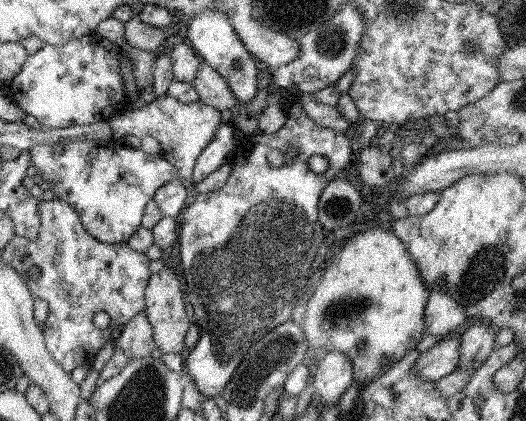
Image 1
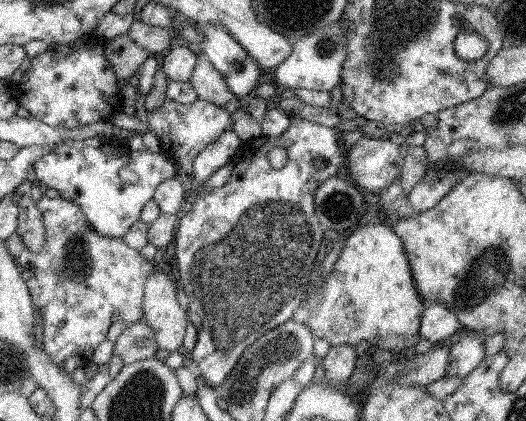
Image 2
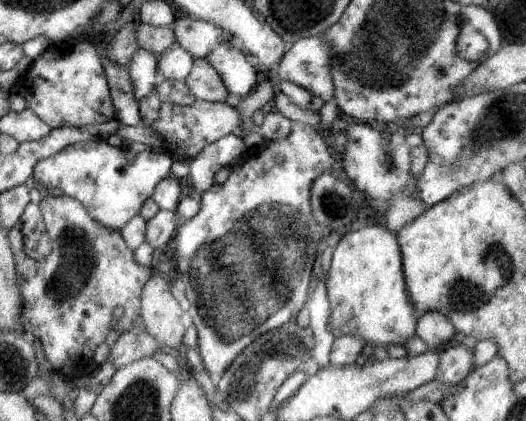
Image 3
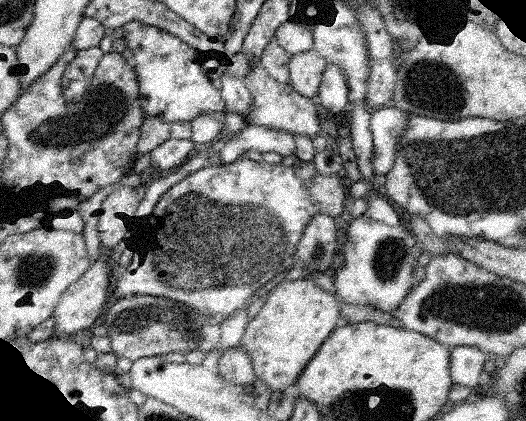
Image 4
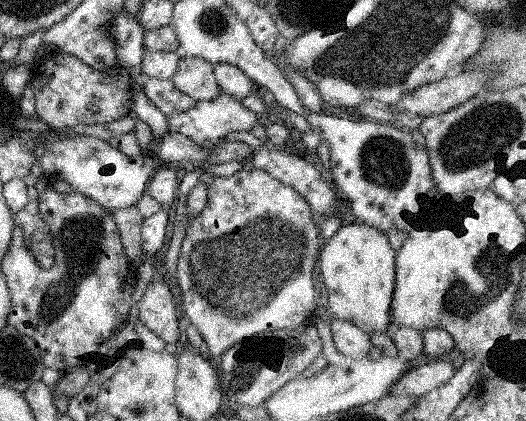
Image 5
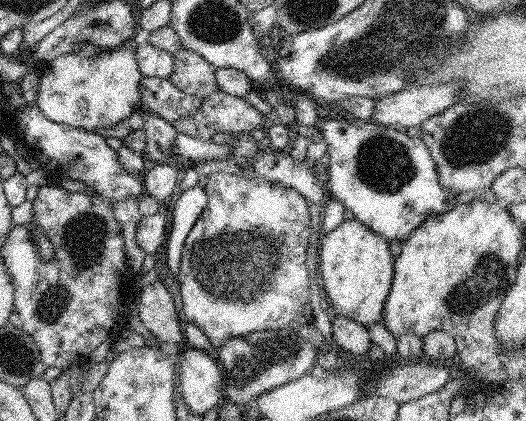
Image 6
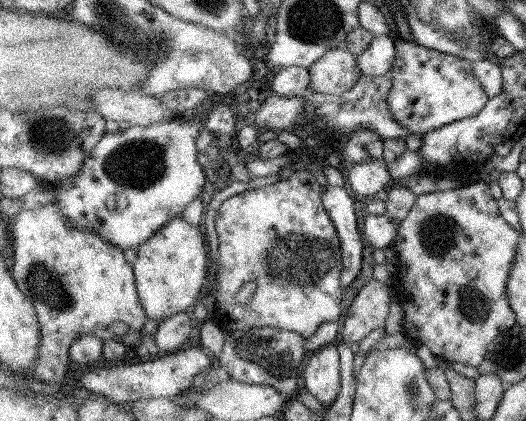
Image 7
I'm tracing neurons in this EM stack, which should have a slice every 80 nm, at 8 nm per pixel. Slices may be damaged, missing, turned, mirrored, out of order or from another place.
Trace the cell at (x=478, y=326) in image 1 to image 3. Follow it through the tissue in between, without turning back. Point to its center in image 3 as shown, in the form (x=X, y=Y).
(x=454, y=364)

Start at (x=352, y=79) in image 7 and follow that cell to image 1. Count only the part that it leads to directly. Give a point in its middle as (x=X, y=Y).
(x=211, y=87)

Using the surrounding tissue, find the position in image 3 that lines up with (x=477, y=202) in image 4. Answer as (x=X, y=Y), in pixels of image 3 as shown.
(x=413, y=58)

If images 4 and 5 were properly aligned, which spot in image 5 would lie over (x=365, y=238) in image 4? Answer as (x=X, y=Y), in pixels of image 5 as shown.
(x=356, y=161)

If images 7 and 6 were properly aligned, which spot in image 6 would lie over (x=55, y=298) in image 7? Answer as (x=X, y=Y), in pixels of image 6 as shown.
(x=470, y=298)

